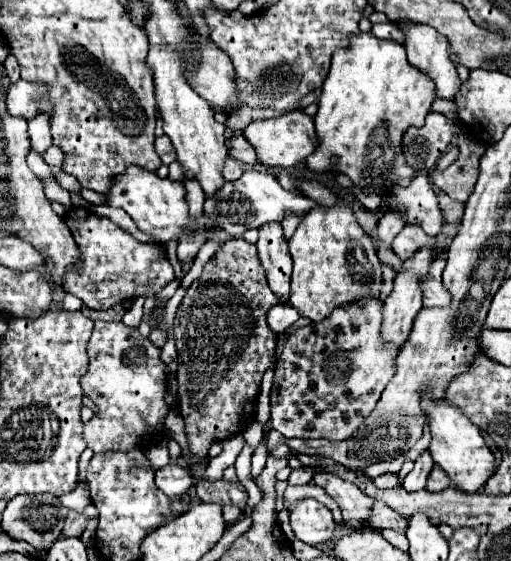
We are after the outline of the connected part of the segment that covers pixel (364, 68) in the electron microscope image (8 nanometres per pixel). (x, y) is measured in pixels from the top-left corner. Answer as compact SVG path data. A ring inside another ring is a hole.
M371 32L351 34L349 46L341 48L333 54L331 70L323 82L323 92L319 96L319 110L315 114L315 128L319 136L317 150L307 156L305 164L313 172L325 172L335 168L337 172L347 174L355 184L355 198L369 210L377 212L381 206L383 192L389 190L393 184L407 186L415 176L415 170L405 164L401 152L401 136L407 126L423 126L427 112L435 100L435 82L427 78L421 70L411 66L405 58L405 50L395 40L381 40ZM381 124L385 124L389 136L381 136Z

